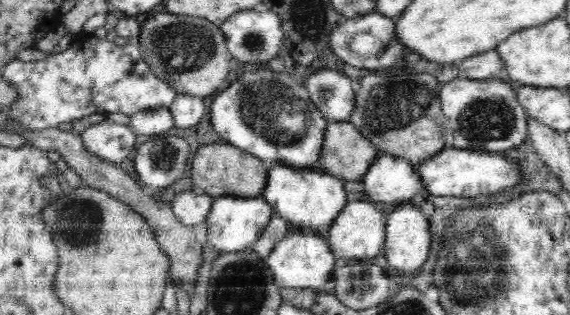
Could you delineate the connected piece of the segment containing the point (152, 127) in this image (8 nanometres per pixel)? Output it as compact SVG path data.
M167 106L144 110L130 115L127 127L139 135L150 135L168 132L175 126L170 109Z

